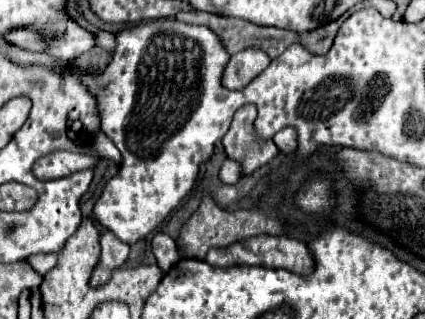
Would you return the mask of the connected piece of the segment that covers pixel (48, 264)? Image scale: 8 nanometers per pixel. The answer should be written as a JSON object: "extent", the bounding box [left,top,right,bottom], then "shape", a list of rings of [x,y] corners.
{"extent":[26,253,56,275],"shape":[[[54,253],[37,254],[28,257],[26,261],[28,261],[40,275],[46,275],[46,273],[56,265],[56,255],[54,255]]]}

